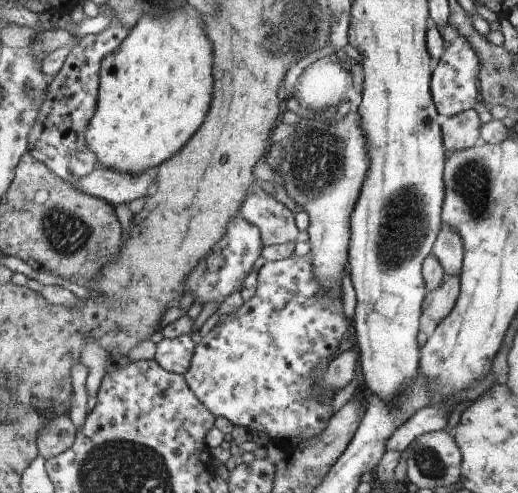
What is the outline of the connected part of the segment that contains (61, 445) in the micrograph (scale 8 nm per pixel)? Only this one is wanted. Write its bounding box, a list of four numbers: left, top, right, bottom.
[39,416,78,461]

